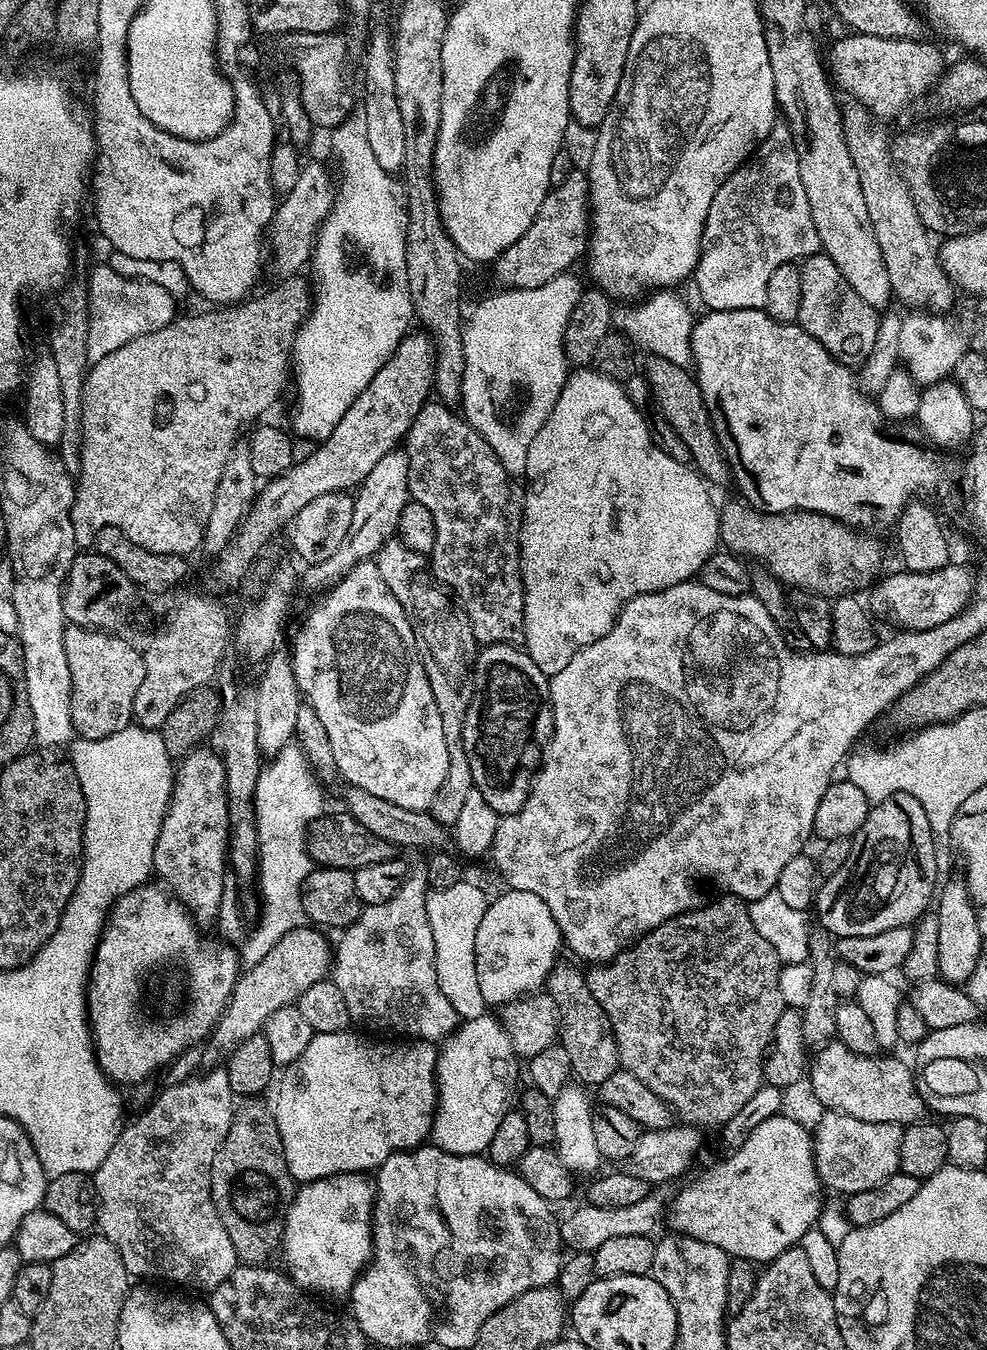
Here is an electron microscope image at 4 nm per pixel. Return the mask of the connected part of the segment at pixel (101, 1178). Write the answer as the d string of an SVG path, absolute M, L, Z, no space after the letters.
M212 1066L201 1076L192 1076L173 1088L168 1088L136 1121L125 1123L120 1129L120 1137L114 1142L110 1154L106 1154L106 1162L98 1166L94 1174L96 1196L98 1199L98 1228L109 1242L122 1254L122 1262L126 1266L129 1277L145 1276L145 1281L169 1280L172 1284L189 1284L192 1288L205 1288L211 1290L217 1288L236 1269L238 1257L234 1250L234 1242L230 1242L230 1234L226 1234L226 1226L220 1221L220 1215L216 1209L216 1203L212 1197L210 1178L212 1177L212 1163L227 1138L228 1131L232 1125L232 1114L234 1111L234 1097L232 1095L232 1083L228 1077L227 1067Z

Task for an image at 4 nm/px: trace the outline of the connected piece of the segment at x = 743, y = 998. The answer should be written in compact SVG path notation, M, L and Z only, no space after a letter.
M721 895L720 900L712 900L701 903L700 907L692 908L680 916L670 918L662 926L650 930L639 940L628 945L624 951L619 952L613 960L607 964L598 964L589 967L586 972L590 994L598 998L598 1006L606 1010L606 1018L610 1018L610 1026L614 1030L614 1038L618 1042L618 1054L620 1055L620 1068L623 1071L634 1074L638 1082L650 1086L662 1102L672 1107L673 1113L680 1116L685 1125L695 1126L701 1130L707 1128L719 1129L730 1122L738 1110L746 1105L746 1102L757 1094L761 1085L764 1084L764 1057L772 1047L772 1035L774 1026L778 1026L778 1018L786 1007L782 992L779 990L779 974L782 963L774 947L770 946L766 939L762 938L755 930L754 923L748 913L749 905L738 896Z

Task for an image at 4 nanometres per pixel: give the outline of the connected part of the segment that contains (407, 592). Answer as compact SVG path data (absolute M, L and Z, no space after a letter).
M389 538L376 551L374 559L378 574L382 574L382 582L390 586L390 594L398 598L410 622L416 649L426 670L434 702L438 705L438 715L442 718L442 735L446 737L446 754L450 756L450 766L438 794L434 794L430 811L439 824L453 826L458 821L458 814L461 813L467 794L474 788L462 730L472 697L472 670L476 667L478 651L476 635L463 608L429 571L430 564L425 553L410 550L399 538Z

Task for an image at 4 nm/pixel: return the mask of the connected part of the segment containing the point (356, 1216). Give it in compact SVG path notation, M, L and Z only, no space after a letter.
M339 1172L336 1176L300 1184L284 1217L282 1257L287 1275L313 1293L347 1297L372 1259L374 1201L373 1177L363 1172Z

